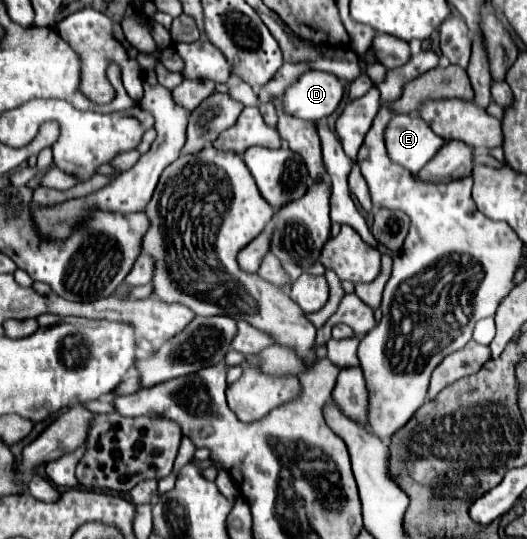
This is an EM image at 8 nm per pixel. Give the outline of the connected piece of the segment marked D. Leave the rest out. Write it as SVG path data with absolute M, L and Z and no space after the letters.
M310 70L286 90L284 108L286 112L298 118L314 122L330 116L338 108L342 98L344 84L338 76L320 70Z

